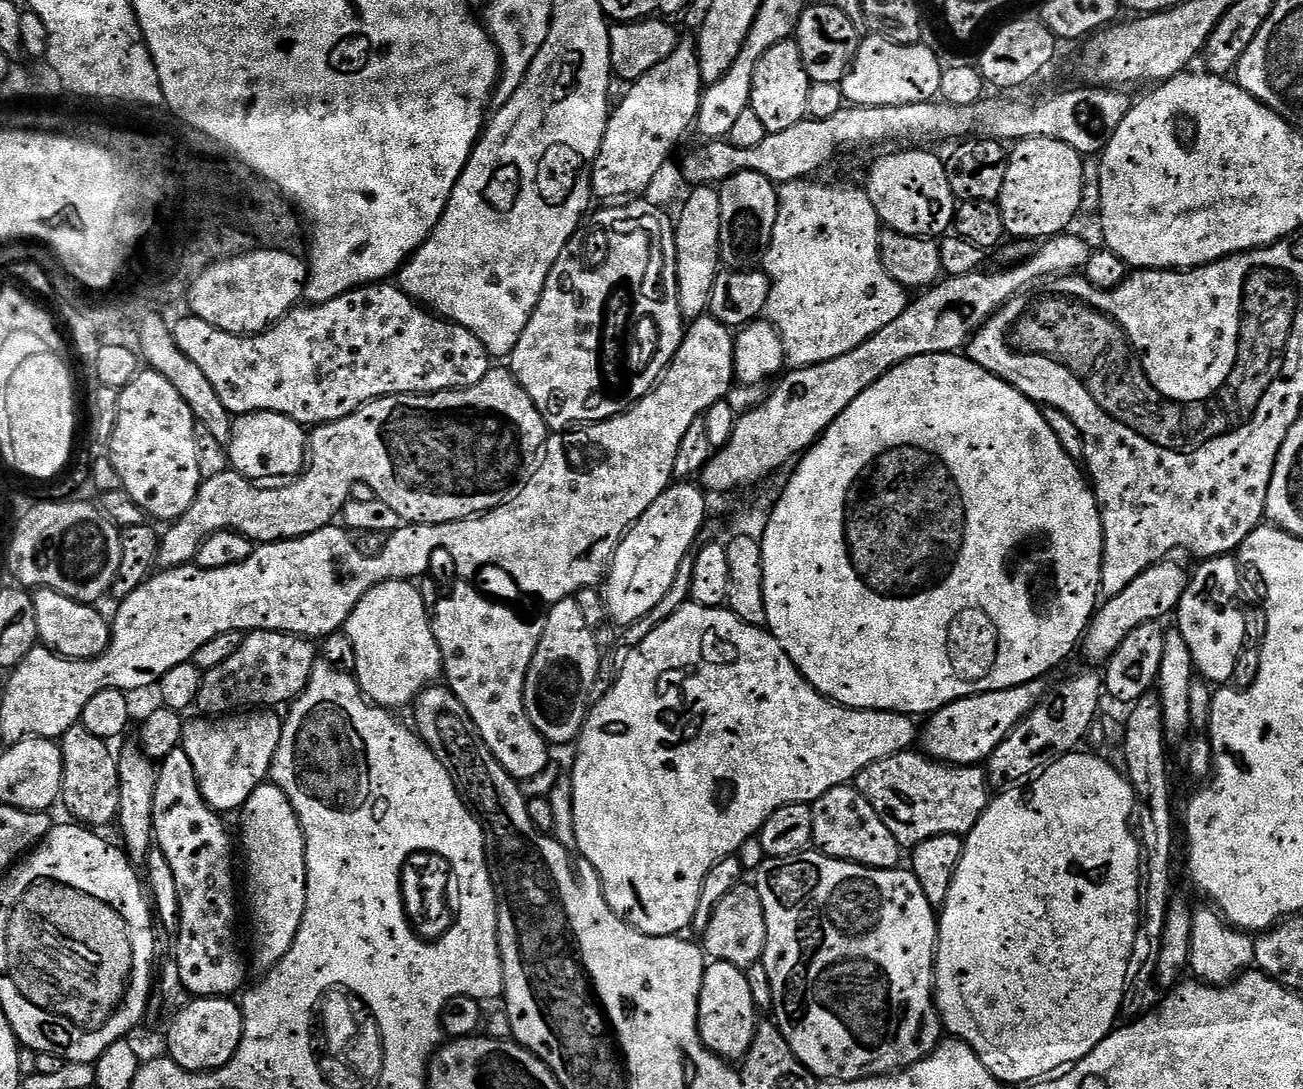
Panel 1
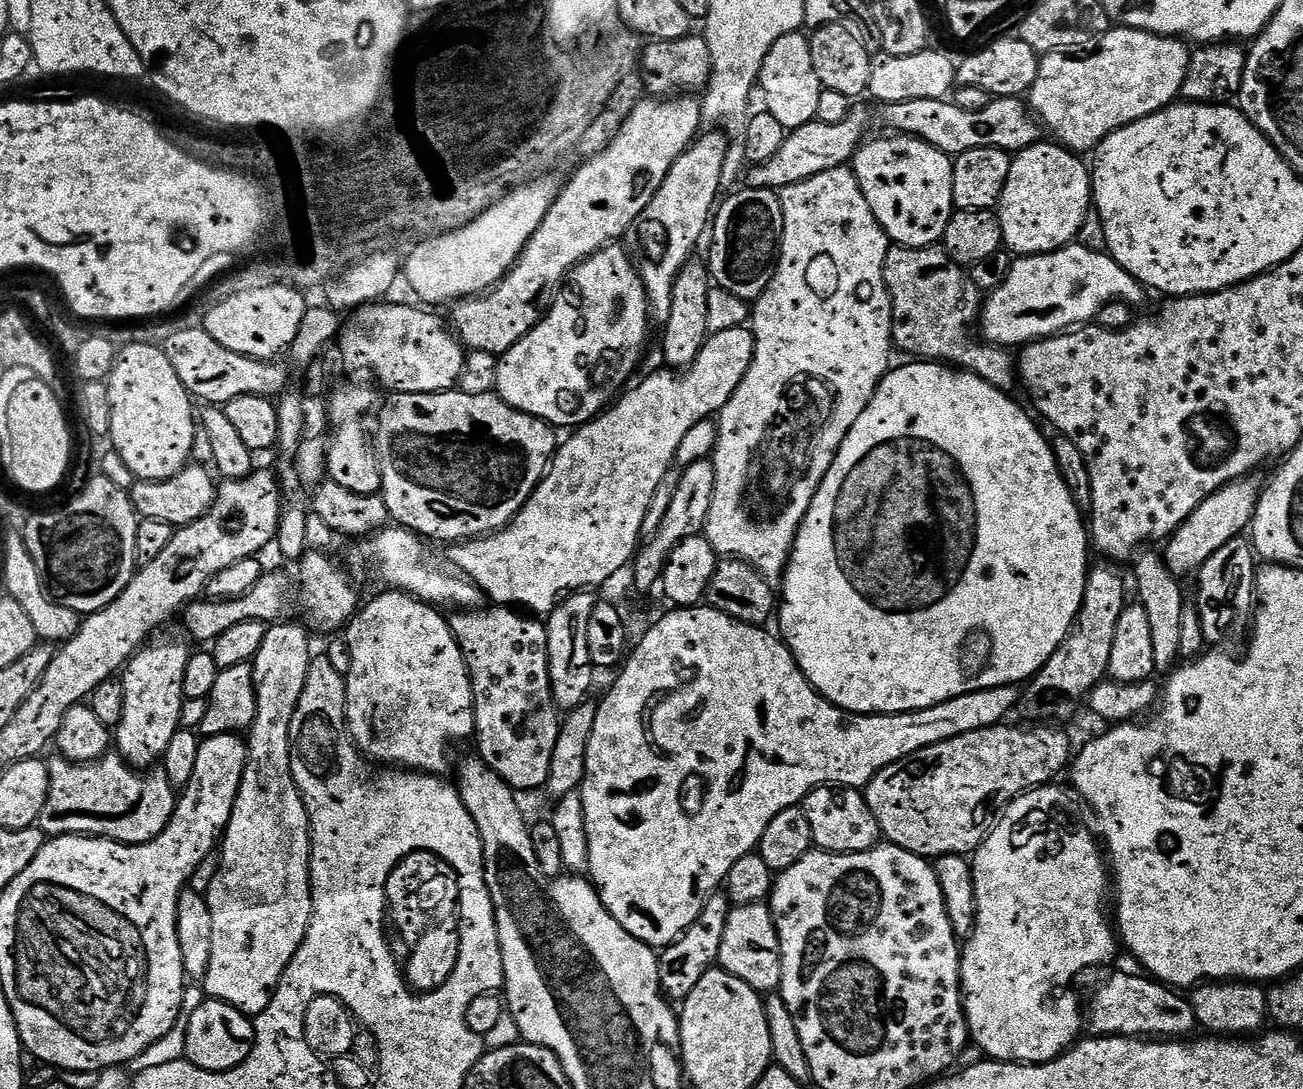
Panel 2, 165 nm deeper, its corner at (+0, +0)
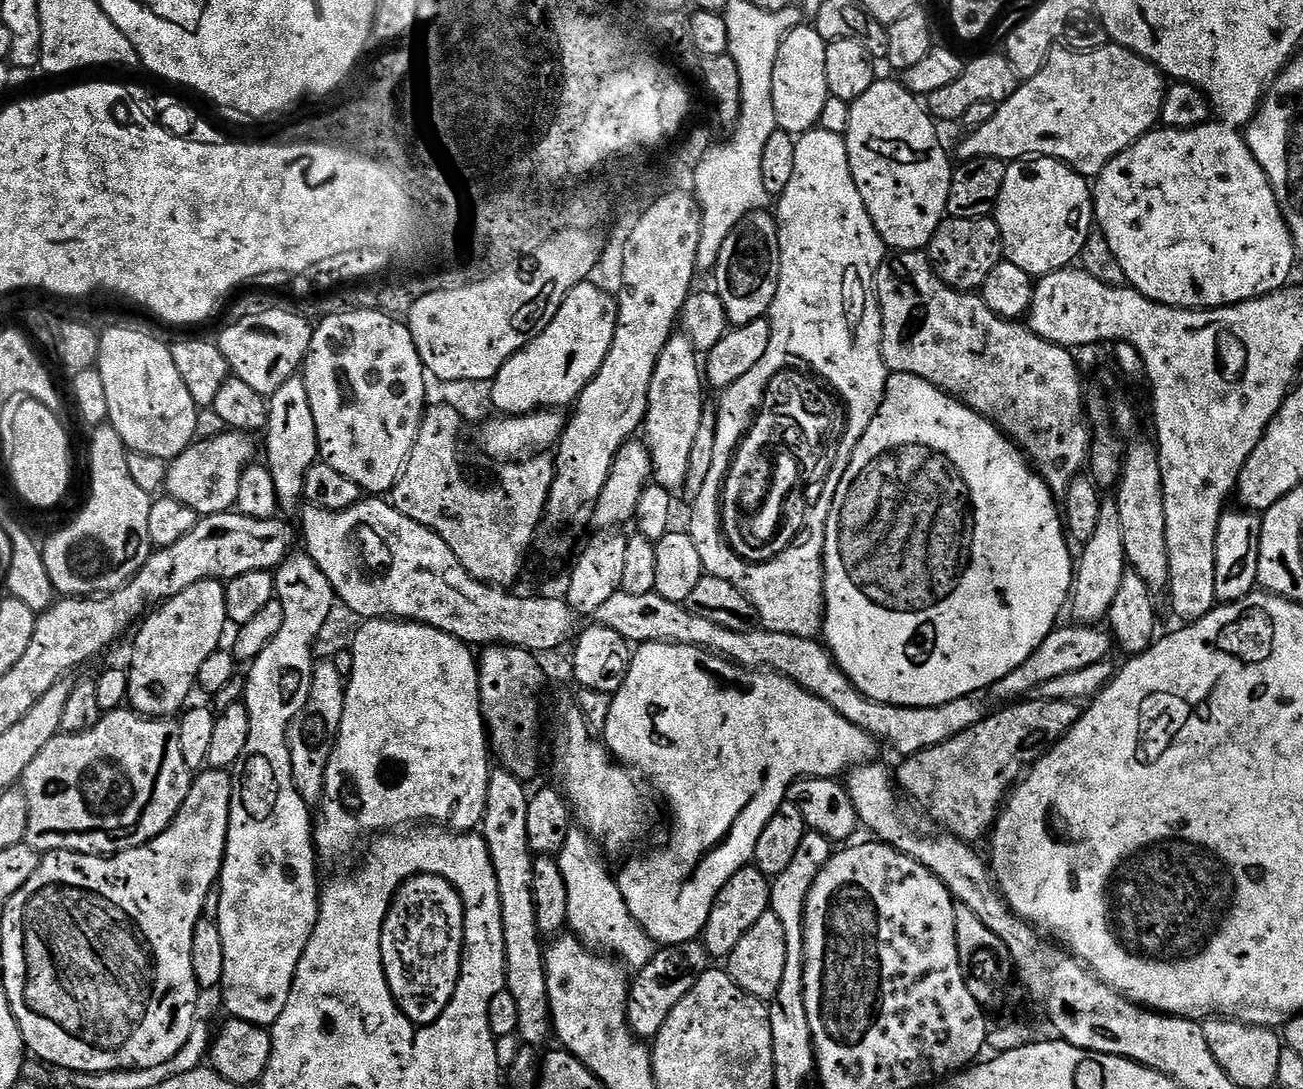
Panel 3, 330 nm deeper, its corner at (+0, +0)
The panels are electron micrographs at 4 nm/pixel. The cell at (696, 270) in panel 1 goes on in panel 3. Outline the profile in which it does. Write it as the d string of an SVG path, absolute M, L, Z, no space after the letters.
M683 334L672 335L666 346L662 346L662 354L658 354L658 366L654 366L654 378L650 378L648 413L642 425L642 440L648 445L652 459L652 480L671 494L683 489L686 470L690 470L690 450L694 446L694 437L698 435L698 425L702 422L706 407L704 388L706 389L706 380L702 375L702 360L692 345L692 340Z

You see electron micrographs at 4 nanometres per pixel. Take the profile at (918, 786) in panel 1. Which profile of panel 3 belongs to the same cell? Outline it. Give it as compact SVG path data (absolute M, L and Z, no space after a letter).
M1036 698L1009 703L1001 707L1001 712L985 715L962 734L901 759L900 769L897 767L894 772L899 791L921 804L945 833L969 842L977 842L983 836L985 839L1017 781L1072 729L1082 711L1081 705L1071 700L1032 699Z

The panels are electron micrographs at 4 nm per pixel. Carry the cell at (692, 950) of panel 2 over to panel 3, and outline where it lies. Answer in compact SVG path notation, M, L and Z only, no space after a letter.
M703 943L661 947L649 964L635 973L628 989L628 1025L632 1031L641 1038L655 1038L666 1018L670 1018L670 1010L674 1010L674 1006L694 990L700 975L709 971L708 963L710 957Z

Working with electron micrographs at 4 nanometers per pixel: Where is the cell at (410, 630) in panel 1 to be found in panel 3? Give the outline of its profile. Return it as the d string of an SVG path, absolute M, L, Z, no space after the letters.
M364 620L361 626L355 632L352 638L352 645L350 647L352 657L354 658L354 666L352 667L352 675L347 677L346 687L344 690L344 709L342 710L342 722L340 723L340 729L336 735L335 741L332 745L332 753L328 759L328 765L324 771L324 790L320 797L318 805L318 815L314 820L314 847L316 850L317 857L321 861L324 860L328 864L336 864L339 860L344 860L352 851L356 848L356 843L359 842L363 836L367 838L375 837L377 834L388 834L393 830L400 830L403 824L408 824L411 820L424 820L420 822L431 822L436 826L447 826L451 831L458 832L461 834L471 833L473 830L481 827L484 811L486 810L486 786L488 785L488 773L490 771L490 745L488 742L488 733L486 731L486 725L483 716L480 715L480 669L478 667L477 657L474 655L473 649L461 642L458 638L454 638L450 634L446 634L442 630L434 630L430 626L425 624L414 624L406 620Z

